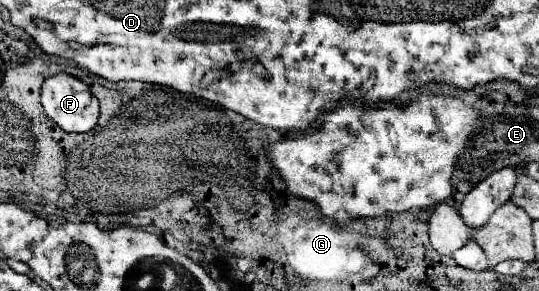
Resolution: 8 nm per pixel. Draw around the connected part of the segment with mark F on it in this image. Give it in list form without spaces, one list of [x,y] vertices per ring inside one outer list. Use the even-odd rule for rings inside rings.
[[[67,73],[45,79],[41,105],[51,121],[63,131],[85,133],[97,125],[99,101],[91,95],[89,85]]]

